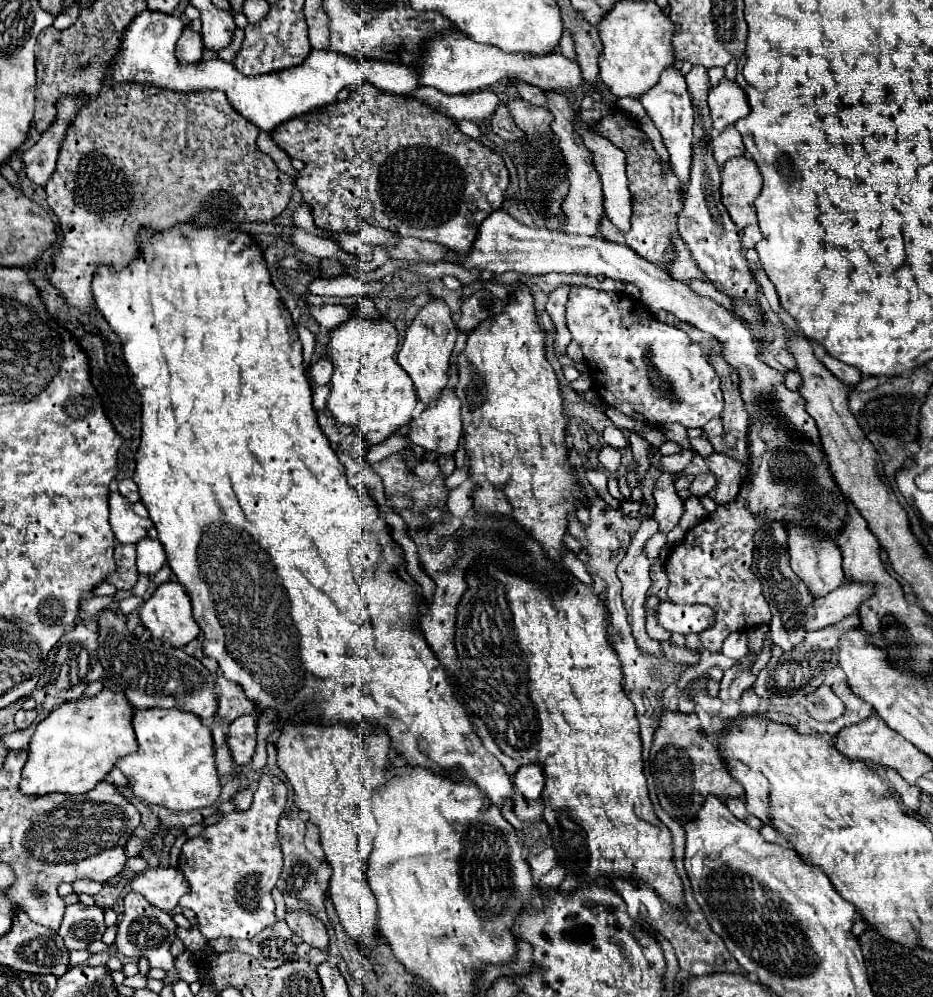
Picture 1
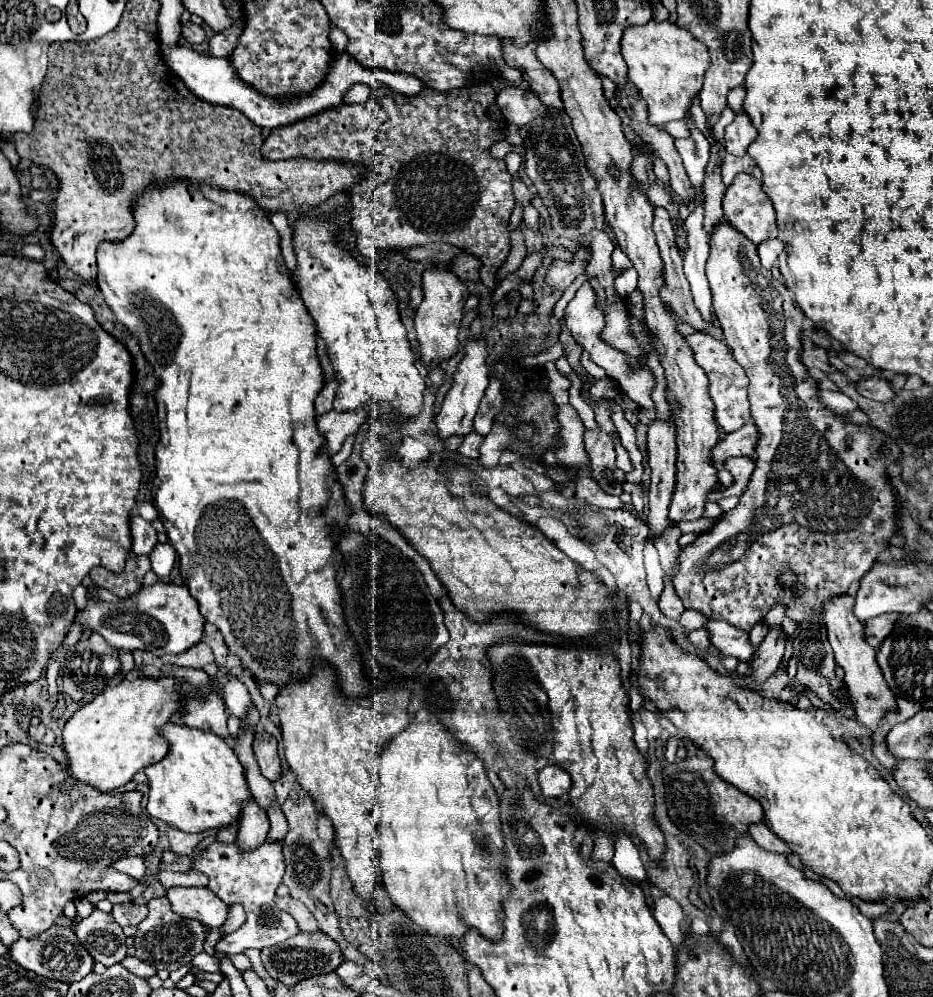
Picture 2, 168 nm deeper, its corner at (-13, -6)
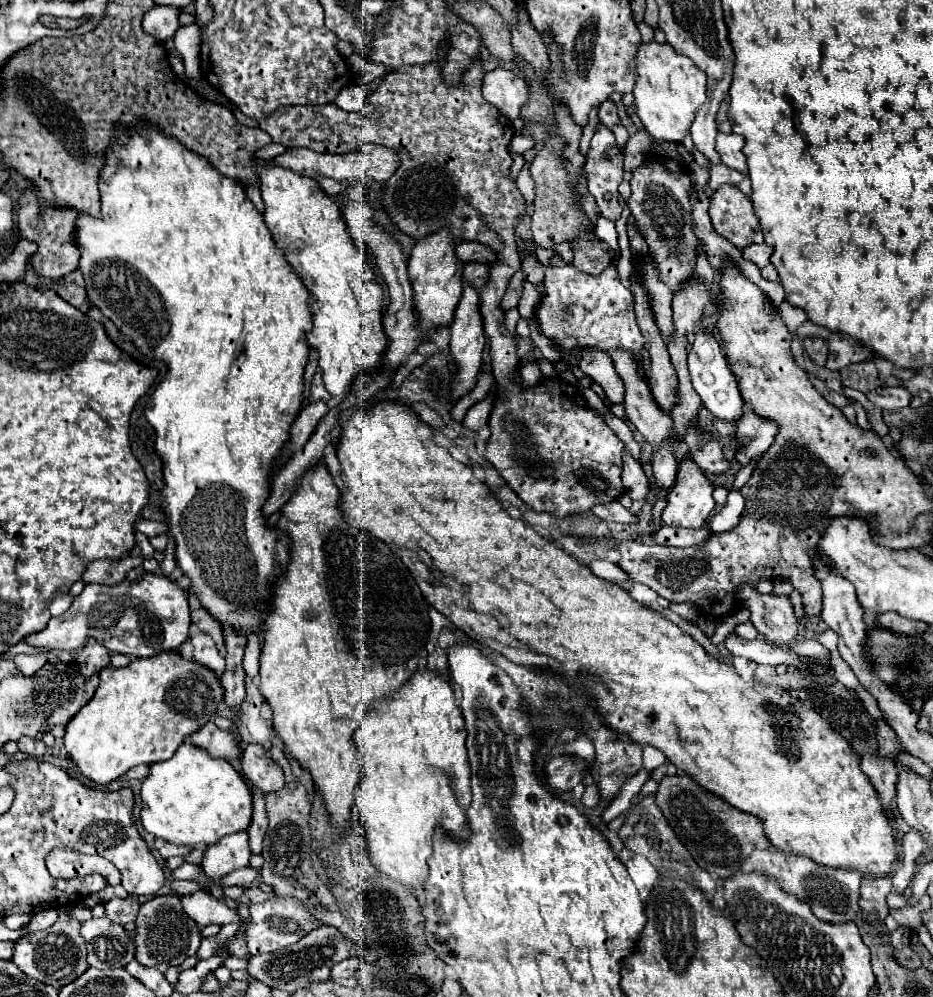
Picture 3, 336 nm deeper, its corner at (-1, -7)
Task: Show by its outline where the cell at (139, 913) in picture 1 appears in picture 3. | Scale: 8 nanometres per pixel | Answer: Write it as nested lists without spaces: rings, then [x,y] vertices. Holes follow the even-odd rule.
[[[161,894],[151,900],[147,900],[137,916],[137,960],[147,966],[147,968],[157,968],[165,972],[171,966],[179,966],[185,962],[185,958],[193,956],[199,950],[201,944],[201,934],[197,922],[185,914],[181,906],[181,896],[179,894]]]

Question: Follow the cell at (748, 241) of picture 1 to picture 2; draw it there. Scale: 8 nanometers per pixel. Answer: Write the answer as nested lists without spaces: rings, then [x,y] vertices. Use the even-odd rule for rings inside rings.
[[[767,239],[767,241],[757,245],[757,251],[759,251],[759,257],[761,257],[761,265],[769,269],[777,261],[777,257],[781,255],[783,243],[779,239]]]

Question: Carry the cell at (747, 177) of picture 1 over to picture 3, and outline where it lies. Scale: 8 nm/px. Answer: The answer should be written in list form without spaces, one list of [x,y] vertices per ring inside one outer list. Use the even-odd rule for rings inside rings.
[[[721,186],[721,190],[711,196],[709,216],[713,228],[739,250],[763,242],[763,232],[759,218],[753,212],[753,204],[737,186]]]

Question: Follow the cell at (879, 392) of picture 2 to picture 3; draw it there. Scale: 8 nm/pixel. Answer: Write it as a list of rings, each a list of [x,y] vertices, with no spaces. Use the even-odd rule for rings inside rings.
[[[887,386],[887,388],[877,388],[875,392],[869,392],[867,398],[873,404],[877,404],[879,408],[883,408],[885,412],[897,412],[901,408],[907,408],[911,404],[913,396],[901,386],[897,386],[897,388]]]

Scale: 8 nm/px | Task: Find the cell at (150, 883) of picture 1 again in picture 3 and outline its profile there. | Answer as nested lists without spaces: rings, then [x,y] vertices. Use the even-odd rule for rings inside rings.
[[[195,892],[189,896],[183,896],[183,906],[185,912],[189,916],[193,916],[193,920],[199,926],[207,926],[207,924],[239,924],[241,916],[237,910],[231,910],[225,902],[217,900],[211,892]]]

